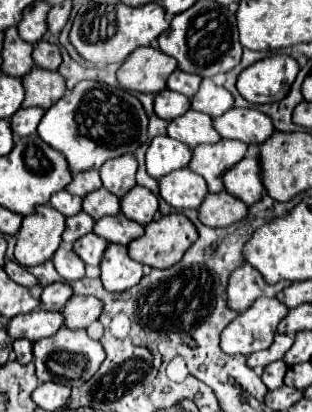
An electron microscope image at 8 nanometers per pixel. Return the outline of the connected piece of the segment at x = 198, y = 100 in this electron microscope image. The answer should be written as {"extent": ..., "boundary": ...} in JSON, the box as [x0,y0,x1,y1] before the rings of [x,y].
{"extent":[191,79,233,119],"boundary":[[[203,79],[201,89],[191,99],[191,109],[211,115],[213,119],[233,107],[233,97],[225,87],[215,87],[209,79]]]}

